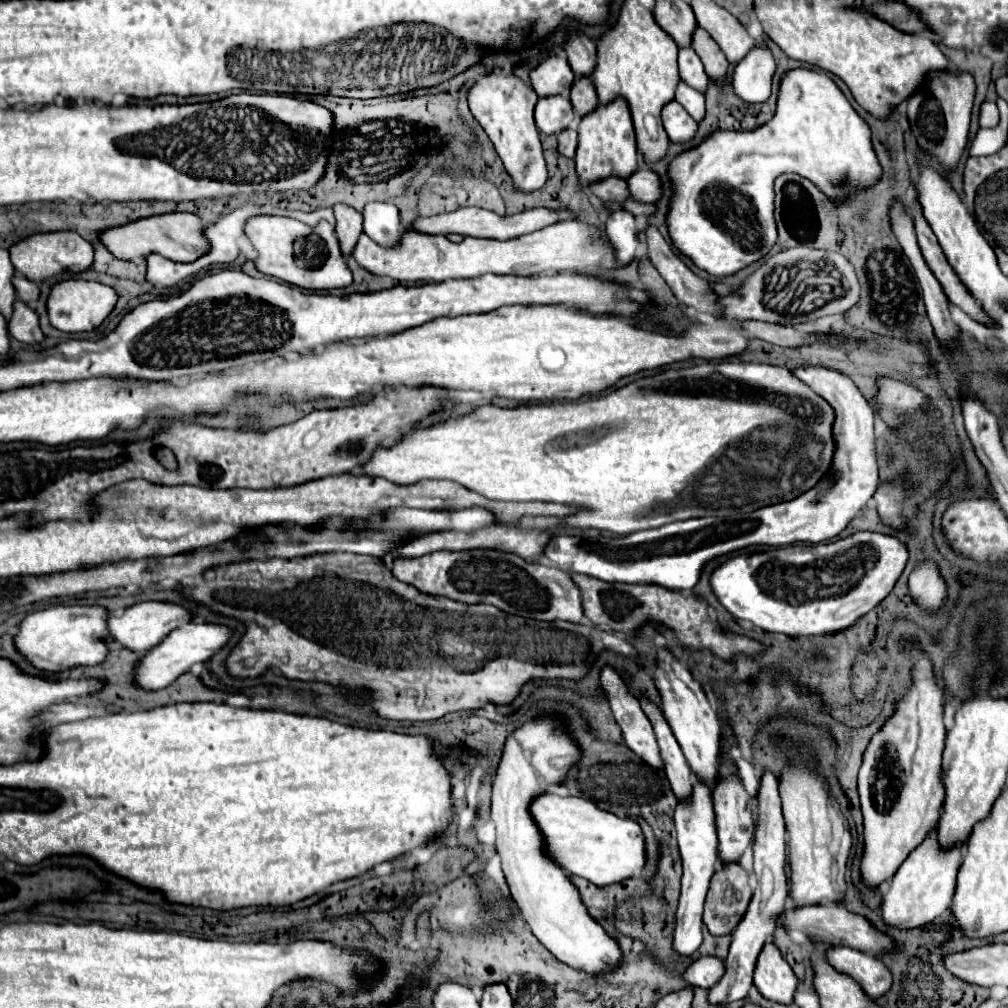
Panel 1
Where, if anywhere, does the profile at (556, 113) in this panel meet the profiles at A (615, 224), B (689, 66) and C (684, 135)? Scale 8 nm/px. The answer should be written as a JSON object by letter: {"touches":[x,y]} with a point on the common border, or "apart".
{"A":"apart","B":"apart","C":"apart"}

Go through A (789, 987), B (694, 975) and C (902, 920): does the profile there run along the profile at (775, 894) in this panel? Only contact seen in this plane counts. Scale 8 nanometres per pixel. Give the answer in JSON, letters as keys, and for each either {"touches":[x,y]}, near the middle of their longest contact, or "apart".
{"A":{"touches":[756,962]},"B":{"touches":[721,977]},"C":"apart"}

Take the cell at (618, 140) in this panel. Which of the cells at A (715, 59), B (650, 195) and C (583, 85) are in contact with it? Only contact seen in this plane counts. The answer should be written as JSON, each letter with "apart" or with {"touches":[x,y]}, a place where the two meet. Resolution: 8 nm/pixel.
{"A":"apart","B":{"touches":[632,173]},"C":{"touches":[590,112]}}

